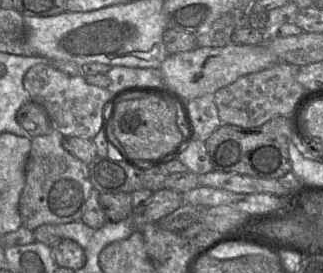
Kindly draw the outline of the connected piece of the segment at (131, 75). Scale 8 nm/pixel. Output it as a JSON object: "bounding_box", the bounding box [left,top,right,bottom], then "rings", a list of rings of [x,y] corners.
{"bounding_box":[106,66,165,96],"rings":[[[112,66],[106,75],[111,81],[107,89],[114,96],[134,88],[165,85],[160,70],[155,68]]]}

